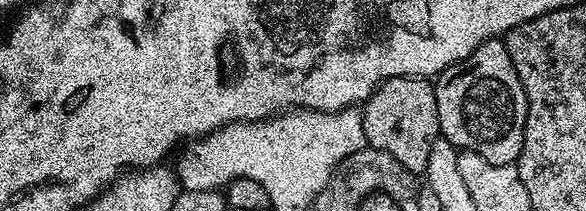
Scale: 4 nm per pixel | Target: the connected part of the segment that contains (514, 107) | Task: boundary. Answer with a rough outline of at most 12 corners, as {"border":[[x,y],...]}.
{"border":[[503,40],[435,78],[443,140],[516,165],[528,100]]}

